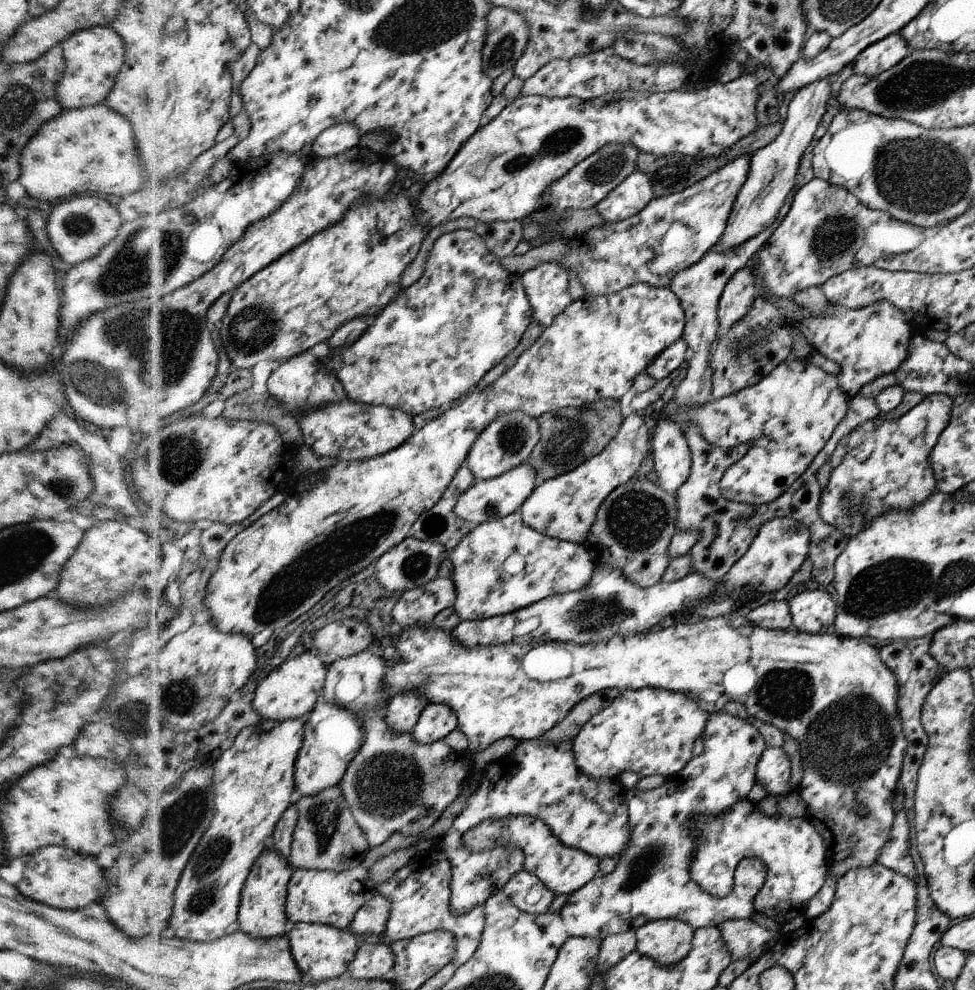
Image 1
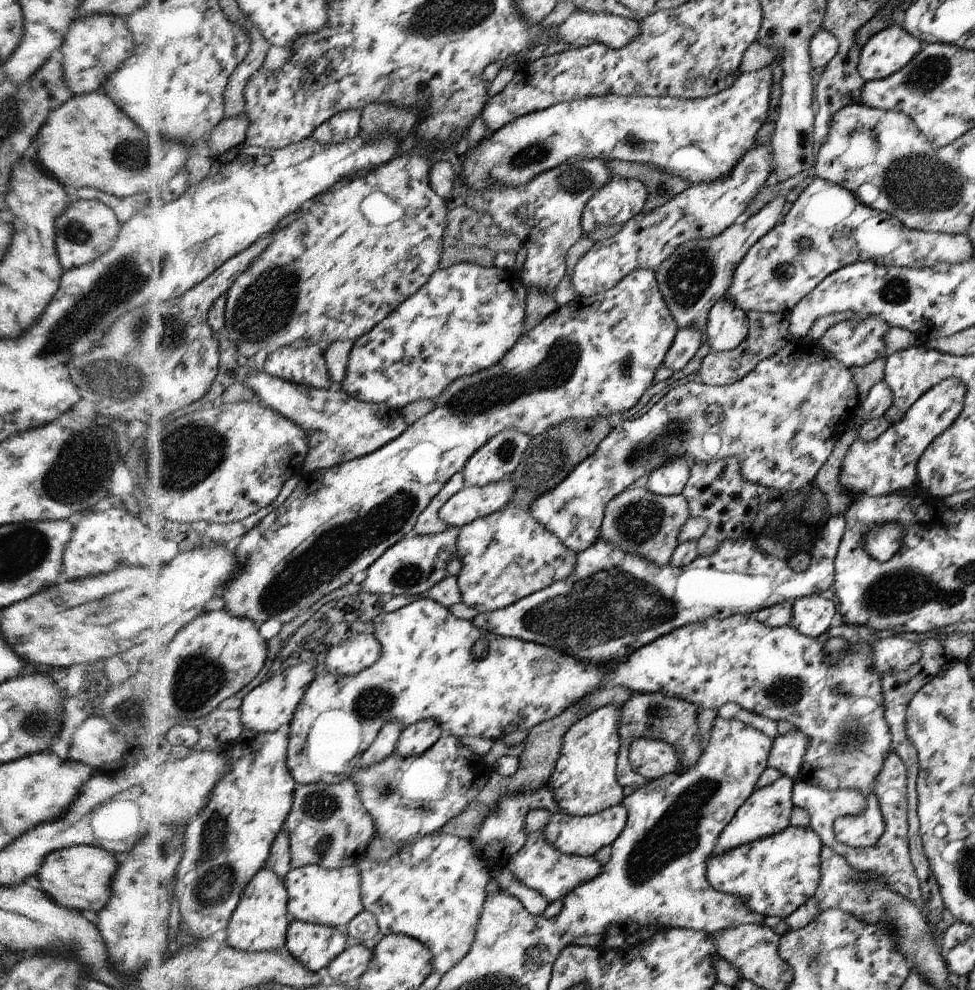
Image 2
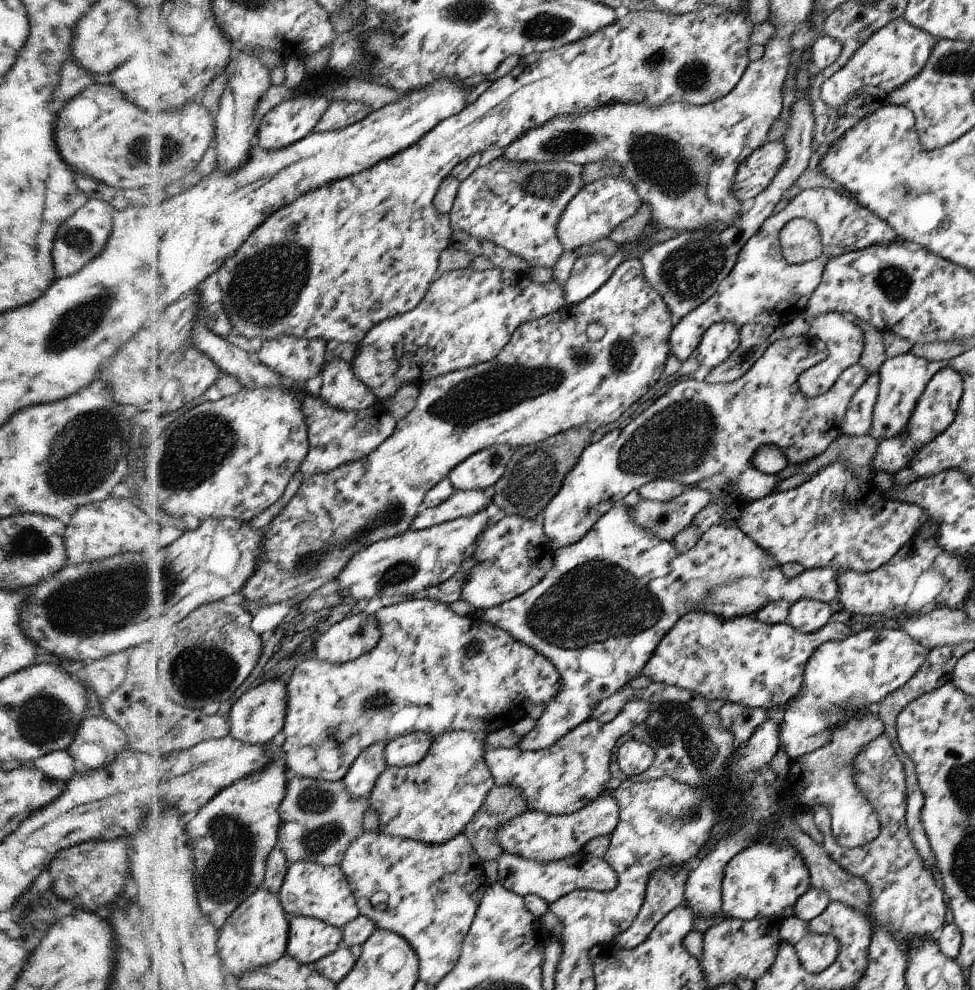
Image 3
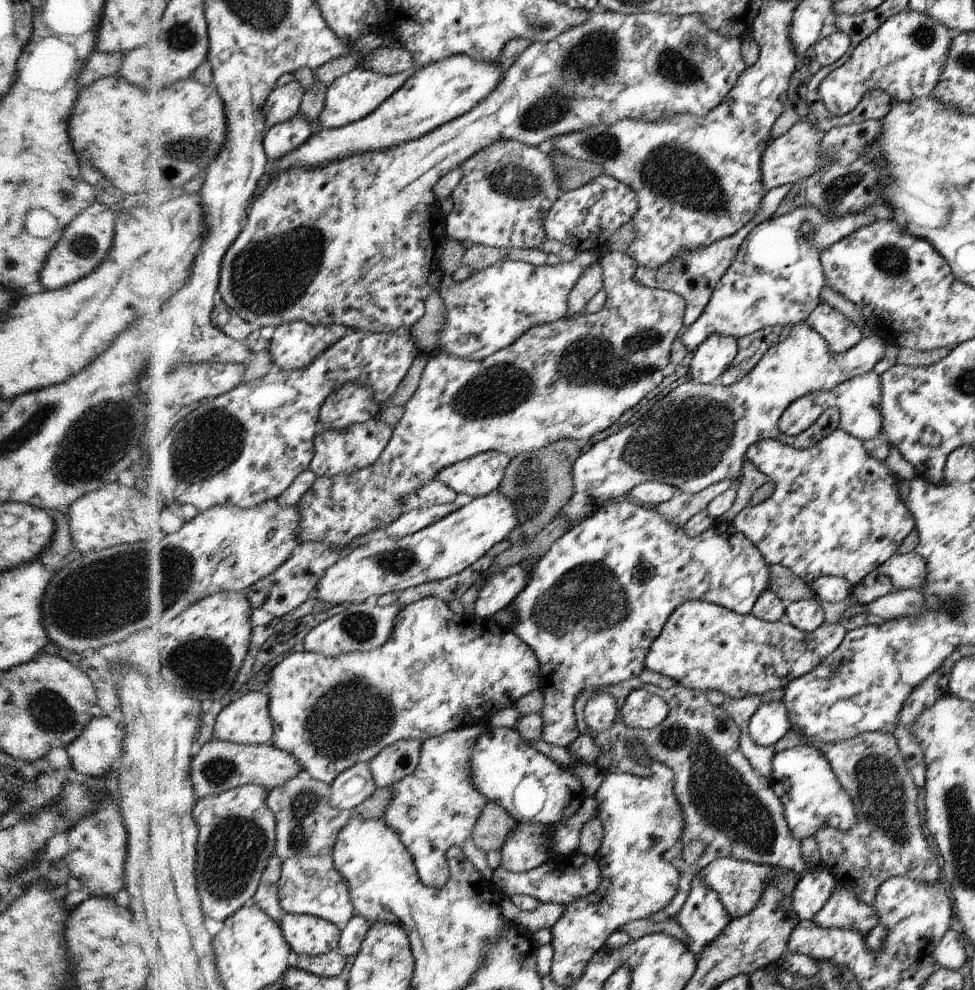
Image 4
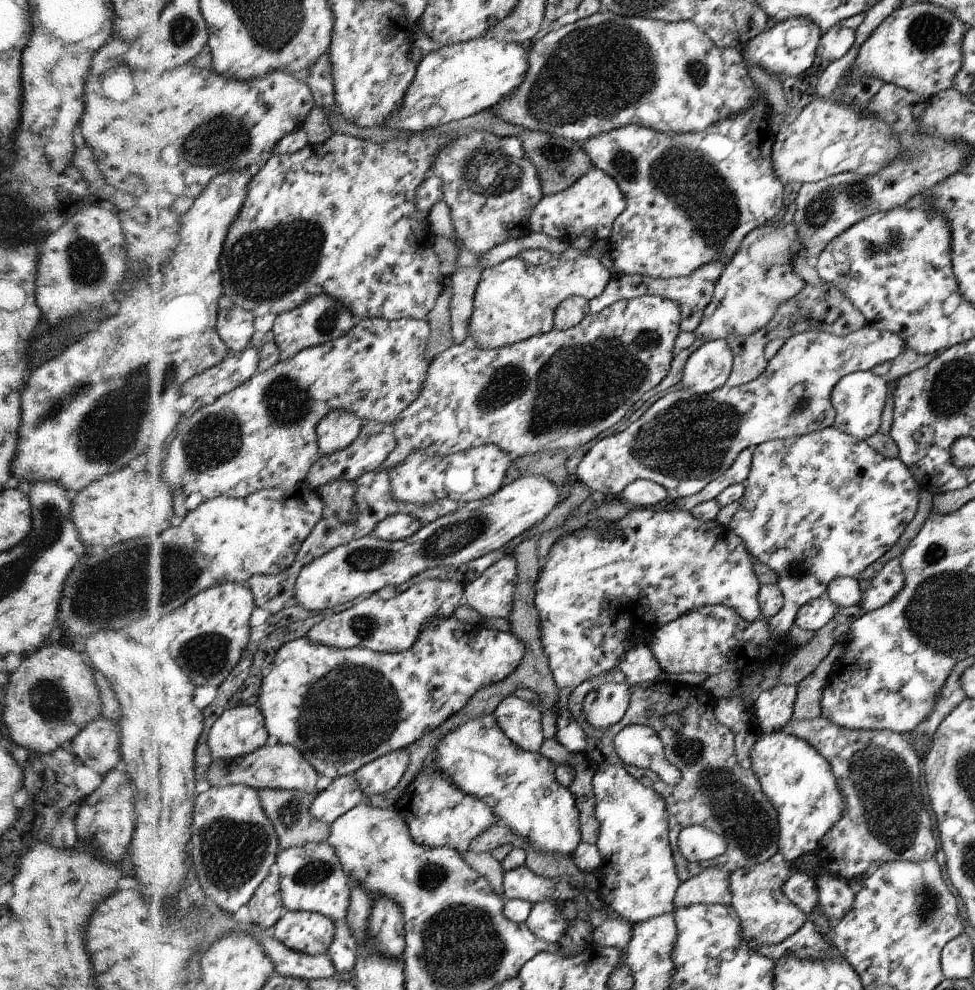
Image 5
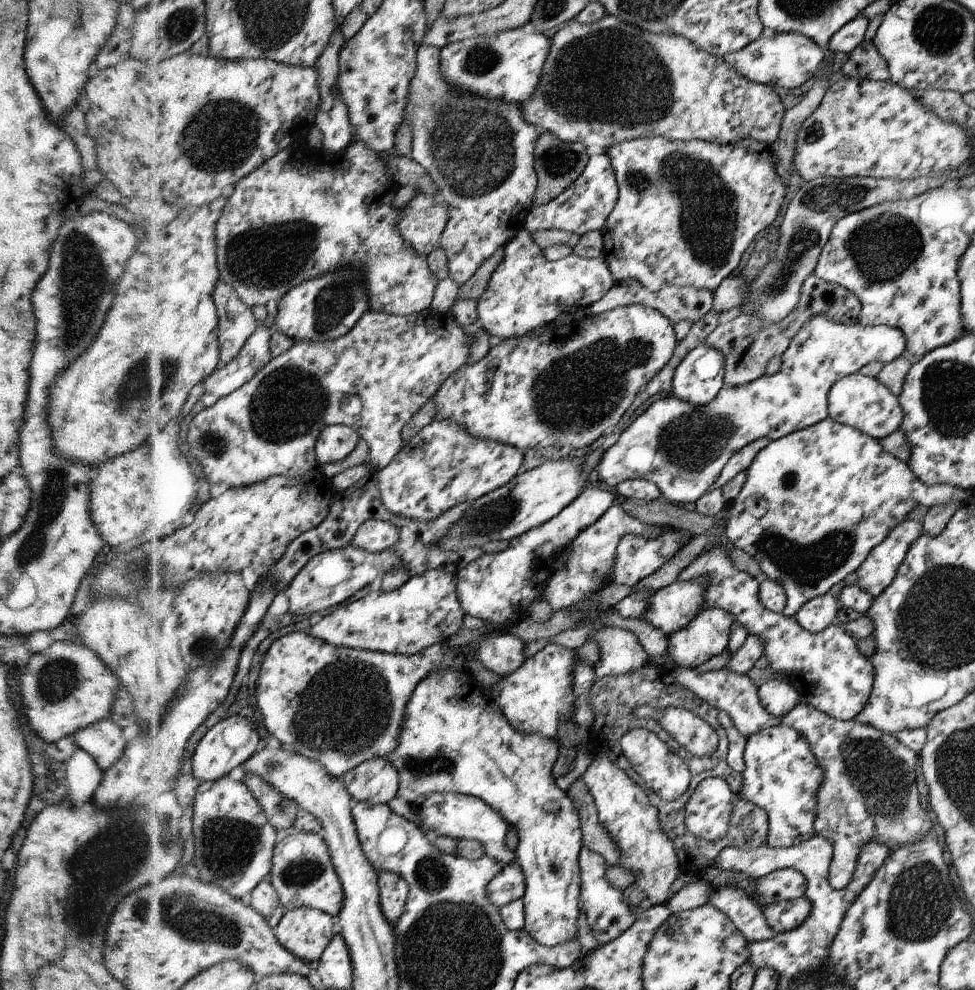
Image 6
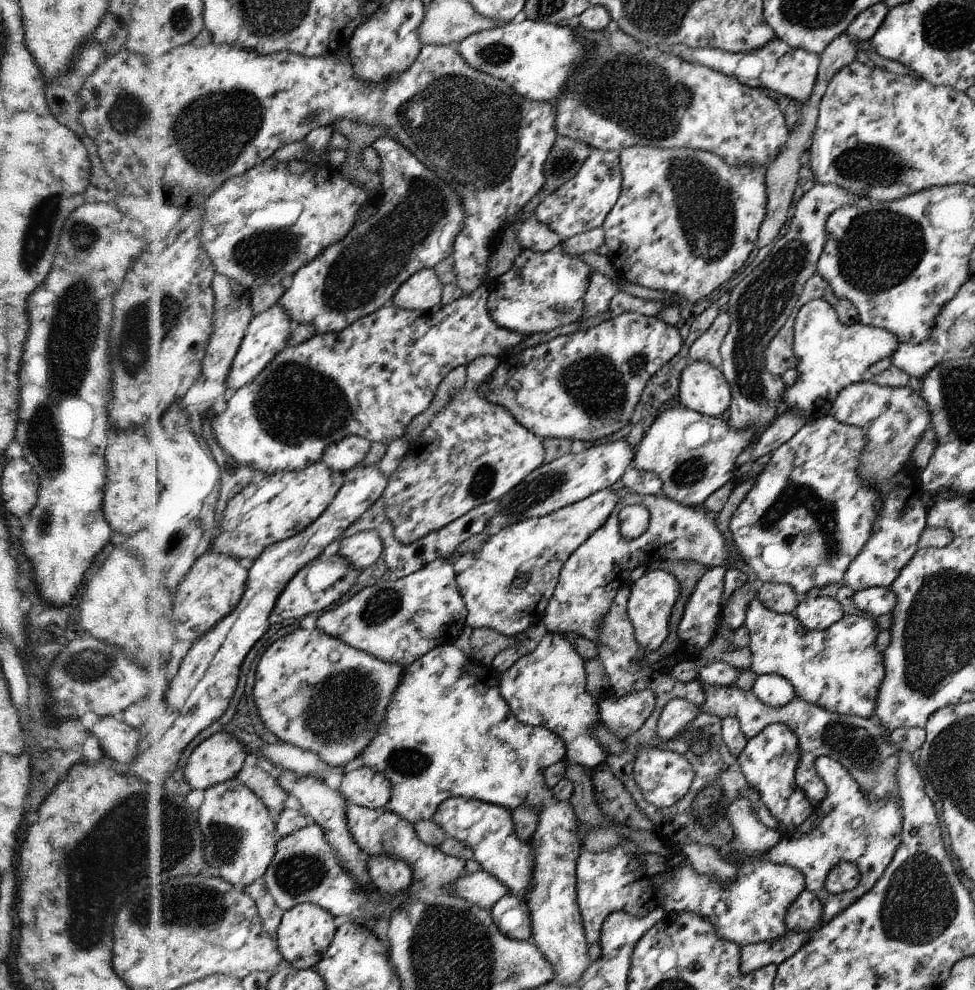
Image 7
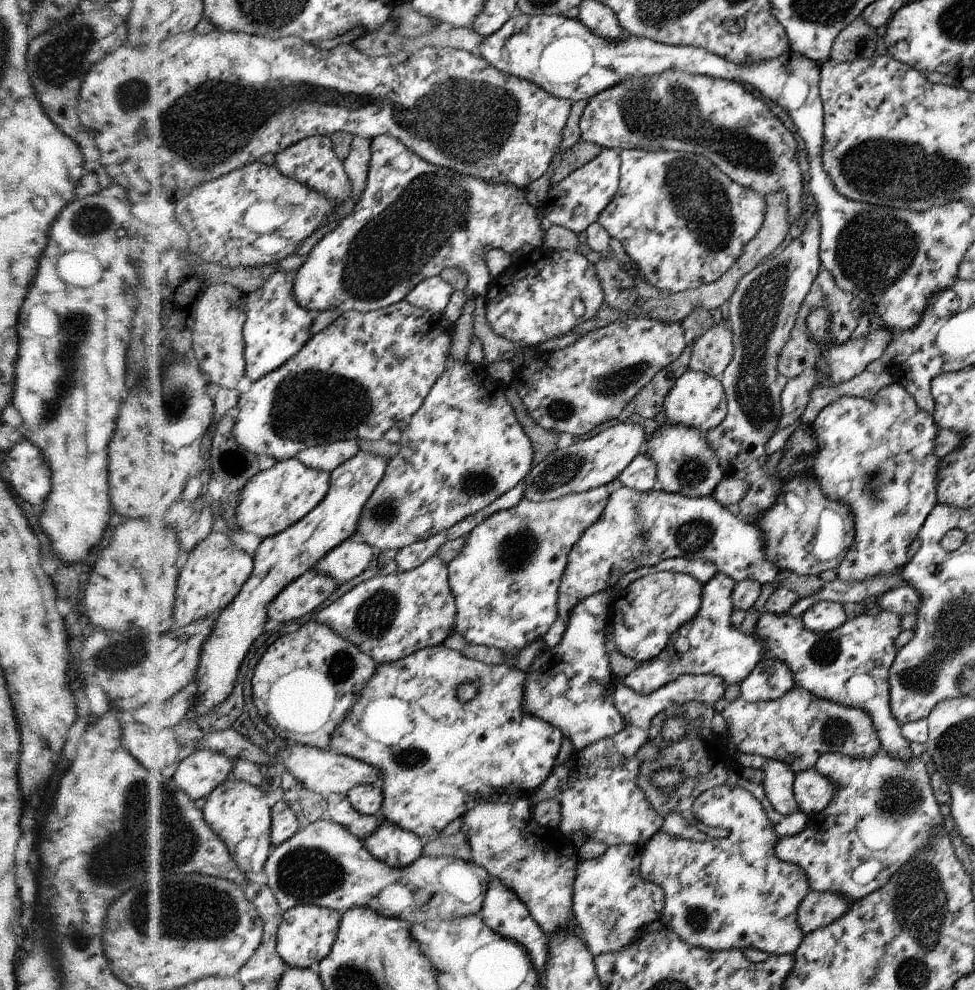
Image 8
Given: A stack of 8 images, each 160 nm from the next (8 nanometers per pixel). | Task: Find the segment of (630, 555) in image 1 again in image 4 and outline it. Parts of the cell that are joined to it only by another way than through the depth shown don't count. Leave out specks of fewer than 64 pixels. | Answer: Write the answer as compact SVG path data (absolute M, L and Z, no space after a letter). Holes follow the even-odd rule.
M722 480L721 482L708 486L701 493L688 494L679 492L673 498L670 498L670 501L657 505L655 510L658 514L662 514L668 522L674 522L678 526L685 526L686 522L694 514L705 510L716 496L723 494L735 485L736 482L732 482L732 480Z

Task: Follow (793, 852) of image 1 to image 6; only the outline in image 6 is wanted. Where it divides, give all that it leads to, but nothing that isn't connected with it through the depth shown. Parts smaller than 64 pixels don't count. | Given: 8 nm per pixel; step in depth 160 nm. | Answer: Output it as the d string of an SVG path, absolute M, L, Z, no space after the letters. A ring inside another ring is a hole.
M698 878L674 893L666 903L674 915L705 905L710 902L712 894L713 886L705 878Z

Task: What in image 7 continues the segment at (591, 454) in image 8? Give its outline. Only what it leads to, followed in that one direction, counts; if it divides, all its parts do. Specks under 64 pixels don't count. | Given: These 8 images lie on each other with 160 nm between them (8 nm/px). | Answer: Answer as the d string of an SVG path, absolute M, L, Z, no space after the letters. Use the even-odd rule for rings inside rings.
M623 441L596 444L577 454L569 453L548 464L541 464L512 491L498 499L499 511L485 521L486 532L492 534L531 518L546 517L606 487L615 488L633 459L633 449Z

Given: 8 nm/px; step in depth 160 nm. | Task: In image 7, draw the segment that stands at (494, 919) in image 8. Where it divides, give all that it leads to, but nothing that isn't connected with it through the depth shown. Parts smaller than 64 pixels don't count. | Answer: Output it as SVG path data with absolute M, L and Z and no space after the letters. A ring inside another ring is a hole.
M510 893L491 908L502 933L511 939L532 940L532 918L525 898Z

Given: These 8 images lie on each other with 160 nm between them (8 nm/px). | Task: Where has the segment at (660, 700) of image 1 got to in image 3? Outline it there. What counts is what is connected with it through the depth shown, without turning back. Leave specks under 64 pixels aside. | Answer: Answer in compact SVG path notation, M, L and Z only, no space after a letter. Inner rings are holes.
M638 698L629 699L626 702L625 709L617 718L610 723L602 724L598 720L586 720L582 722L577 729L572 730L568 735L563 737L561 741L556 742L549 749L541 750L520 750L517 747L494 748L494 750L485 751L485 764L490 768L490 774L494 778L494 782L498 786L514 786L520 788L522 798L526 798L526 806L528 810L534 812L542 812L550 815L568 815L581 810L592 800L596 800L598 796L611 794L611 789L608 788L608 780L610 780L610 770L608 769L612 762L612 748L616 746L618 738L621 738L625 733L636 728L638 724L647 722L650 714L650 704ZM639 741L624 742L617 752L616 764L626 776L640 775L654 762L654 750Z

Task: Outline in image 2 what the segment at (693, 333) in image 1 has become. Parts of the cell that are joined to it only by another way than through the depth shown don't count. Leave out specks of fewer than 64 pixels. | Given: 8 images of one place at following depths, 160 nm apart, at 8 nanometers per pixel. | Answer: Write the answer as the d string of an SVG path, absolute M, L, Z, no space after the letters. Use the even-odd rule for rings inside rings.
M776 197L765 204L754 216L750 216L742 225L736 223L726 228L722 234L713 238L700 238L684 242L674 250L672 257L657 268L659 286L666 302L672 310L678 328L688 328L692 324L705 330L710 310L717 305L722 296L728 292L733 282L737 267L741 265L742 258L764 234L770 233L782 218L784 200Z

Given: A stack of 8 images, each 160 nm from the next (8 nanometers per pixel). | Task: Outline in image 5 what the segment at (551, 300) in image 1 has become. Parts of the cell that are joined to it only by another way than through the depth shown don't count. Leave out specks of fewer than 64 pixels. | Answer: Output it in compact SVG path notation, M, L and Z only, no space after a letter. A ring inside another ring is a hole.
M471 130L471 133L457 140L443 149L435 159L429 170L430 175L438 175L443 180L443 200L450 207L453 227L462 247L457 247L458 267L478 267L477 260L491 248L503 242L519 239L531 233L529 219L533 210L547 195L543 189L543 180L539 174L538 166L526 154L526 146L518 134L502 134L493 136L483 130Z

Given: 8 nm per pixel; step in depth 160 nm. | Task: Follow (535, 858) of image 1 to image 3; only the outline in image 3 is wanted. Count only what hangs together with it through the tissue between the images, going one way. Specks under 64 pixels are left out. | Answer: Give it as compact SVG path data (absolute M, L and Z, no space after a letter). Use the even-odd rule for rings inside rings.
M585 851L574 856L550 862L536 862L526 860L520 856L512 856L502 852L498 862L498 881L510 892L520 897L530 895L542 898L549 905L561 900L566 894L576 890L610 891L617 886L617 872L605 862L603 858L597 858Z

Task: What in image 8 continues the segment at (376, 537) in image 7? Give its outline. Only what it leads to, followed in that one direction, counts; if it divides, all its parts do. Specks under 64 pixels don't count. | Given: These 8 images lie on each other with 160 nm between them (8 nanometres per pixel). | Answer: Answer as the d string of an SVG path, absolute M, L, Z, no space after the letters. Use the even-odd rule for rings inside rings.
M356 536L334 549L318 564L316 570L324 574L328 573L340 584L344 584L364 574L370 568L376 555L377 549L373 544Z

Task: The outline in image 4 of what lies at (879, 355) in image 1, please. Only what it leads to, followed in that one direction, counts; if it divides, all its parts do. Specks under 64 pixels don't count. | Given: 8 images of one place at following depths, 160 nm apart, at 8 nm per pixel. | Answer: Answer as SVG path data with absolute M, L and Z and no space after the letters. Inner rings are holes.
M821 303L805 322L829 343L832 354L844 354L862 339L862 330L827 303Z

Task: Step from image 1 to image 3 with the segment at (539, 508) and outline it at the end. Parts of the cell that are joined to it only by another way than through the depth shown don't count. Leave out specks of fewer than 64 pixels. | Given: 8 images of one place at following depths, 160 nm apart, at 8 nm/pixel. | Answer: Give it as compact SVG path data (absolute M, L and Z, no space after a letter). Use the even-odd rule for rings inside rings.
M812 335L792 336L774 342L768 352L753 366L749 373L730 383L698 382L686 378L672 386L666 394L654 400L638 418L620 430L608 432L600 441L590 443L574 466L557 497L542 512L542 521L552 550L569 546L582 540L586 532L600 520L602 514L609 513L618 500L622 500L632 490L657 479L678 480L685 487L693 487L704 478L724 474L728 482L738 490L745 501L752 502L774 493L780 484L778 473L760 472L753 463L754 454L760 446L776 446L786 457L786 465L802 464L817 458L842 436L841 423L845 421L850 400L858 388L869 378L869 373L859 362L844 370L836 383L824 394L809 398L798 388L801 374L810 374L810 369L826 360L828 350L821 339Z

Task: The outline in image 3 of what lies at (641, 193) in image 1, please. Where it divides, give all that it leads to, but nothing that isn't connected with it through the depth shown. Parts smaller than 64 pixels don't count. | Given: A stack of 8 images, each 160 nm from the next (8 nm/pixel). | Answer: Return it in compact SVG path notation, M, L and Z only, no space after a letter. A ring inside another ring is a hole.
M622 176L596 180L583 187L562 212L558 220L558 238L567 252L574 251L582 245L592 245L610 236L610 232L634 216L640 206L641 196L630 180Z

